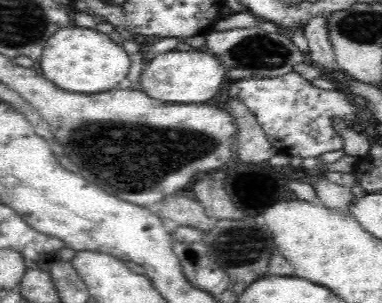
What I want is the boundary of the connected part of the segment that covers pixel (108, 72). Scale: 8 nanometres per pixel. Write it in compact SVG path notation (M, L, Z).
M78 26L62 28L44 46L44 52L40 58L42 76L68 92L88 95L112 90L126 78L130 68L129 54L124 52L117 38L114 42L106 34L100 34L95 29Z

